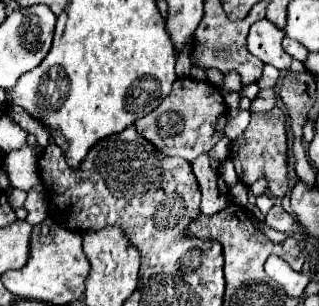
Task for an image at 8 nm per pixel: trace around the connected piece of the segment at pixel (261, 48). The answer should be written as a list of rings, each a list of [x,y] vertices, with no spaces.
[[[262,19],[250,27],[248,51],[254,57],[258,57],[262,63],[286,71],[290,69],[292,57],[282,49],[282,39],[284,39],[284,29],[278,29],[268,19]]]

